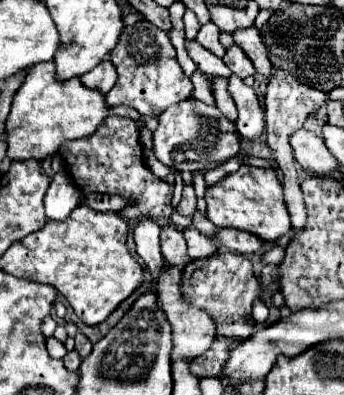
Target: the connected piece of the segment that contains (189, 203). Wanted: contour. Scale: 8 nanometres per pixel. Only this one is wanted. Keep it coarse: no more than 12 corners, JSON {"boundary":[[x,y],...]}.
{"boundary":[[184,186],[176,210],[182,216],[196,212],[196,194],[192,186]]}

